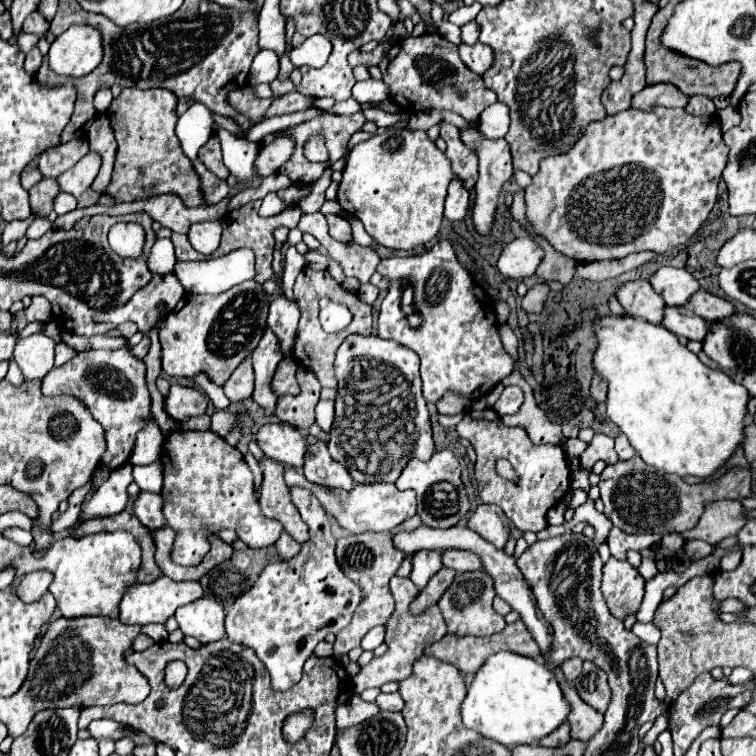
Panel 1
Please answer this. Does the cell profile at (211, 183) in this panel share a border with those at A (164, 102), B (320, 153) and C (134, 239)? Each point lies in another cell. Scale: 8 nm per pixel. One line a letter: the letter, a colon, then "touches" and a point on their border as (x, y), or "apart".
A: touches (200, 182)
B: apart
C: apart

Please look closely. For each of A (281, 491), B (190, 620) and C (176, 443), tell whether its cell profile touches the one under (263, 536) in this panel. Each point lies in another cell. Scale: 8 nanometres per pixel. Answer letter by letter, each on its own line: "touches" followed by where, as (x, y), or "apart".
A: touches (274, 519)
B: apart
C: touches (244, 517)

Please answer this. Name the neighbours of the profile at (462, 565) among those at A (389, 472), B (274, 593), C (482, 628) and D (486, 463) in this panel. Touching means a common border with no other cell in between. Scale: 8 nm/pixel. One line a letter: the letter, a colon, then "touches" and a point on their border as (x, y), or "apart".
A: apart
B: apart
C: touches (469, 570)
D: apart

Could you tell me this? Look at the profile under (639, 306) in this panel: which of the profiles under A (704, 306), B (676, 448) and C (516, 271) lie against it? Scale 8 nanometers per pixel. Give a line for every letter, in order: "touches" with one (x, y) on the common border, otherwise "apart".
A: apart
B: touches (643, 319)
C: apart

